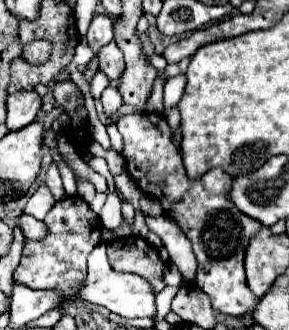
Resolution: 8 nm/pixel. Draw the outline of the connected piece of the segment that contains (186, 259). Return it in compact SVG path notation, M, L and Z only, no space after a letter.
M145 216L145 224L151 232L161 236L163 246L167 248L167 252L171 256L171 262L183 274L183 280L193 282L195 270L197 270L197 260L195 260L195 254L191 250L191 242L185 238L185 234L177 226L177 222L171 220L169 216L157 216L157 218Z

